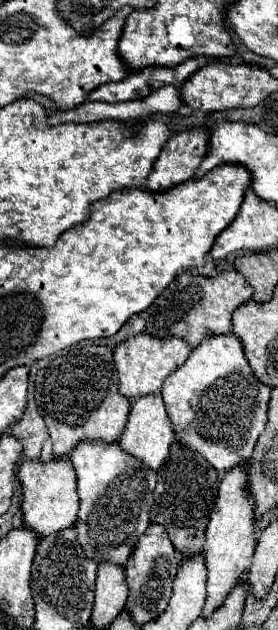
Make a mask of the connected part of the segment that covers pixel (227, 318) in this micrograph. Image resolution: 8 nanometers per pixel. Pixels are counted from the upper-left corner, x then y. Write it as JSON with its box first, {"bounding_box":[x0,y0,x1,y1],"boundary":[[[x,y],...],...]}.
{"bounding_box":[141,269,253,349],"boundary":[[[233,269],[223,271],[215,277],[203,277],[193,273],[179,275],[167,291],[163,291],[155,303],[141,313],[145,317],[145,331],[153,337],[179,337],[189,343],[191,349],[211,335],[229,335],[231,333],[231,315],[237,307],[247,303],[253,295],[251,285]]]}

